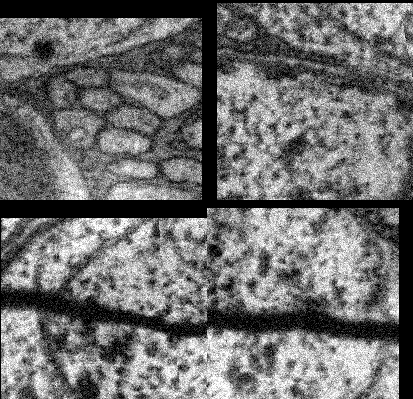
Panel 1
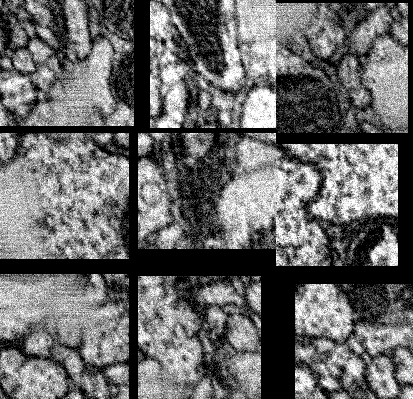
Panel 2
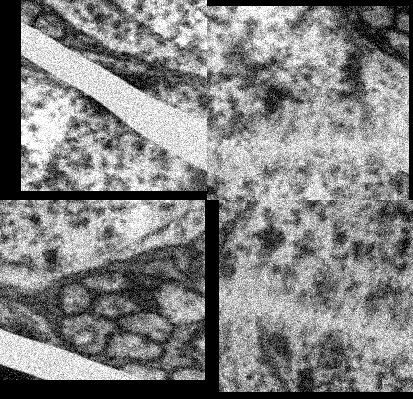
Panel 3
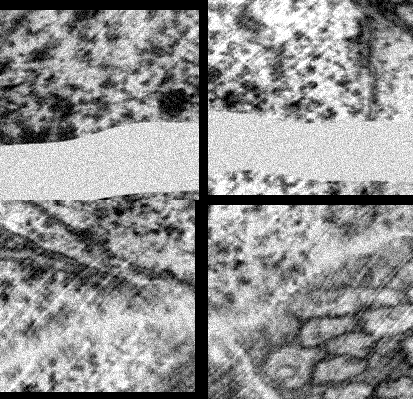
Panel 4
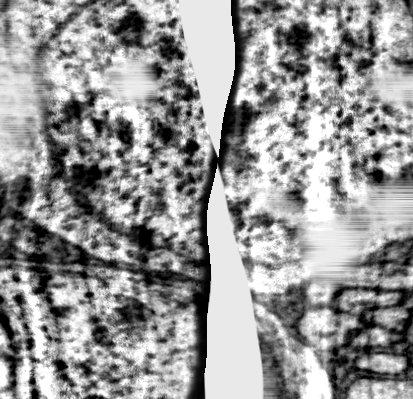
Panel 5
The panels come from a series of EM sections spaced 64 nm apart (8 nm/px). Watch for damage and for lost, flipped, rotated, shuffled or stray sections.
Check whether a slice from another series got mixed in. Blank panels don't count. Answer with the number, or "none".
2

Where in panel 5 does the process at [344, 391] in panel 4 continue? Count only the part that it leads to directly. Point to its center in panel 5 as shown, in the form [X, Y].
[378, 363]

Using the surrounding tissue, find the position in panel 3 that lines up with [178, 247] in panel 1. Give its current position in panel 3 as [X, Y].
[366, 202]

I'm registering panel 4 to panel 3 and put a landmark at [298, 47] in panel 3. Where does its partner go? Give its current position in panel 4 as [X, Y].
[307, 14]

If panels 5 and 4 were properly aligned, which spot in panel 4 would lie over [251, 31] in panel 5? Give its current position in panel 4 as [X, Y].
[187, 25]

